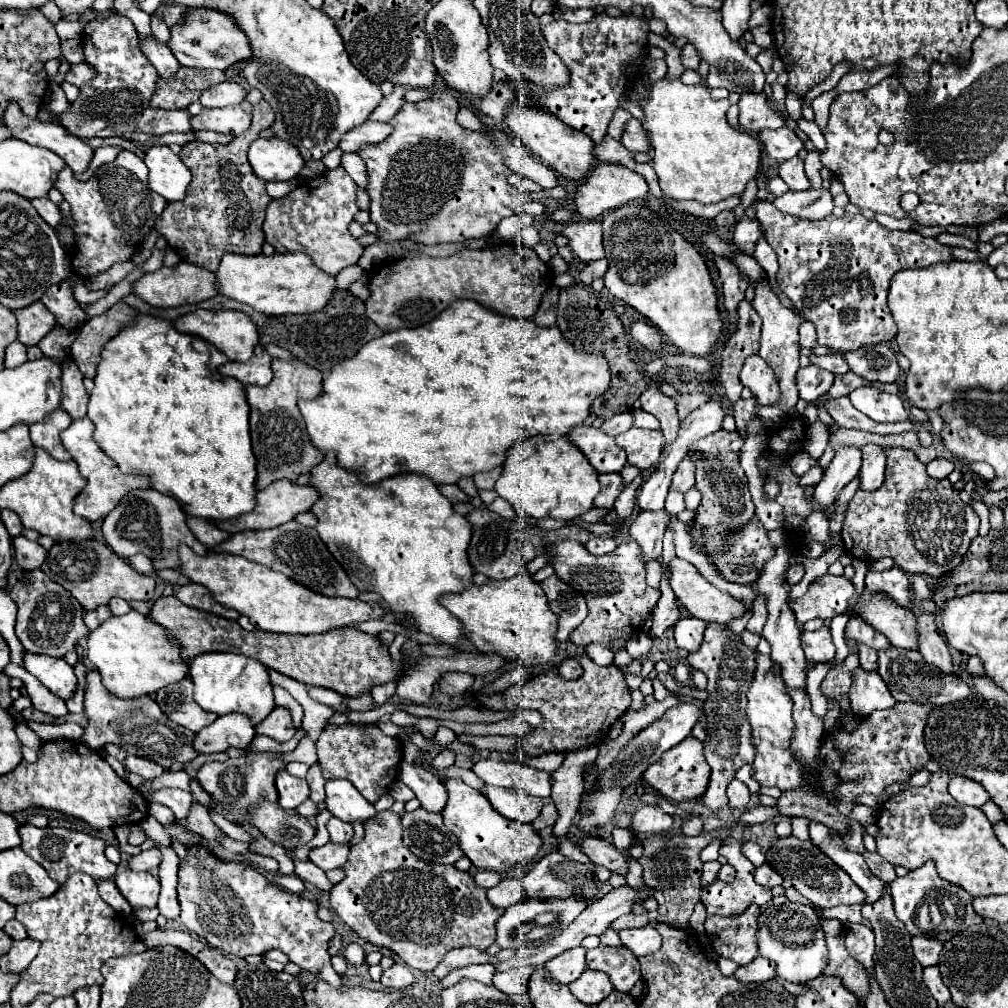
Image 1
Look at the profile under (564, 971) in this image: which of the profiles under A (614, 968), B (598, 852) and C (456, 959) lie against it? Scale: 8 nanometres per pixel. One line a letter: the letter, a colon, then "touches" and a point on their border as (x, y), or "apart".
A: touches (585, 959)
B: apart
C: apart

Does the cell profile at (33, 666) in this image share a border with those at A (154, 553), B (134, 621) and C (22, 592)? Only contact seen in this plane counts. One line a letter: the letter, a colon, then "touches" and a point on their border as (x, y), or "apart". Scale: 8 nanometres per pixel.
A: apart
B: apart
C: touches (42, 654)

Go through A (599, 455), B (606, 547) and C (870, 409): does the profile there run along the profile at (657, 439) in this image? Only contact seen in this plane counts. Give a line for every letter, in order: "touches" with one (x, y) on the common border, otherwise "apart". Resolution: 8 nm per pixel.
A: touches (622, 448)
B: apart
C: apart

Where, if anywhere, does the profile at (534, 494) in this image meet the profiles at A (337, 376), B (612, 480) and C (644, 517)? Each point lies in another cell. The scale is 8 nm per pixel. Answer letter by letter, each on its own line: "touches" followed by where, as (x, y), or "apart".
A: touches (528, 438)
B: touches (600, 489)
C: apart

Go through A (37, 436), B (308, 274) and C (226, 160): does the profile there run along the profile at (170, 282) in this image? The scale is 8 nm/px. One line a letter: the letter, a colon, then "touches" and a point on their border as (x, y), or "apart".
A: apart
B: touches (214, 283)
C: touches (197, 266)

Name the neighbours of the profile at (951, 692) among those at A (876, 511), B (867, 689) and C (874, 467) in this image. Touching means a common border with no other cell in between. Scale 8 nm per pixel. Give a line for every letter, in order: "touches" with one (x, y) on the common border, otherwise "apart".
A: apart
B: touches (887, 686)
C: apart

